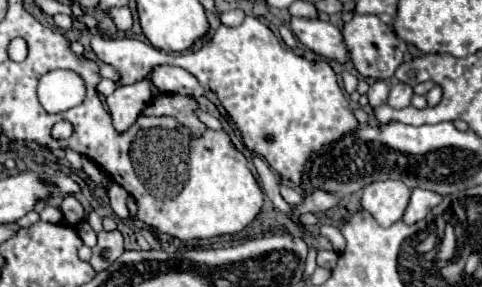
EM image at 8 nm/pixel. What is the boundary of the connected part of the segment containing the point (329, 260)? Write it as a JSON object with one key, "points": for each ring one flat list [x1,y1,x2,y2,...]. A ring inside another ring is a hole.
{"points":[[320,250,316,262,319,267,332,269,334,264,337,264,338,257,339,254,334,250]]}

